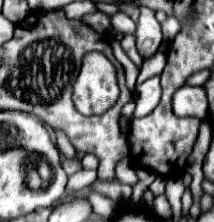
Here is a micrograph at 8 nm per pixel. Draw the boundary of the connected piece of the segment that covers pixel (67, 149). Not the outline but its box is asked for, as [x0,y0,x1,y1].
[56,134,76,158]

